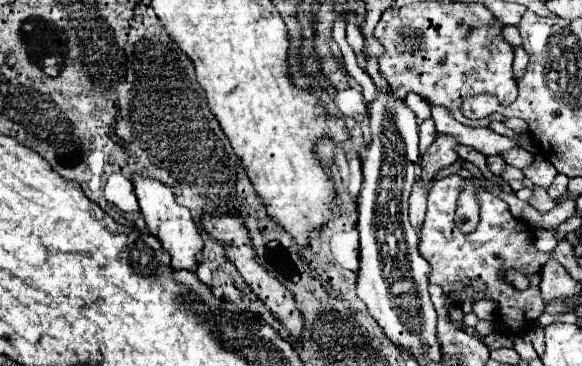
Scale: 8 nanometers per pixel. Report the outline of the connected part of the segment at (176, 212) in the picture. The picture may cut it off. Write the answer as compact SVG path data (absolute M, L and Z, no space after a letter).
M133 175L133 187L135 187L137 201L139 201L139 211L143 213L145 223L147 223L147 231L153 233L161 241L161 245L169 251L173 267L195 271L197 269L197 257L195 255L197 255L197 251L201 251L203 239L199 235L199 229L195 225L191 211L177 205L175 197L171 193L171 187L153 179L153 177Z

